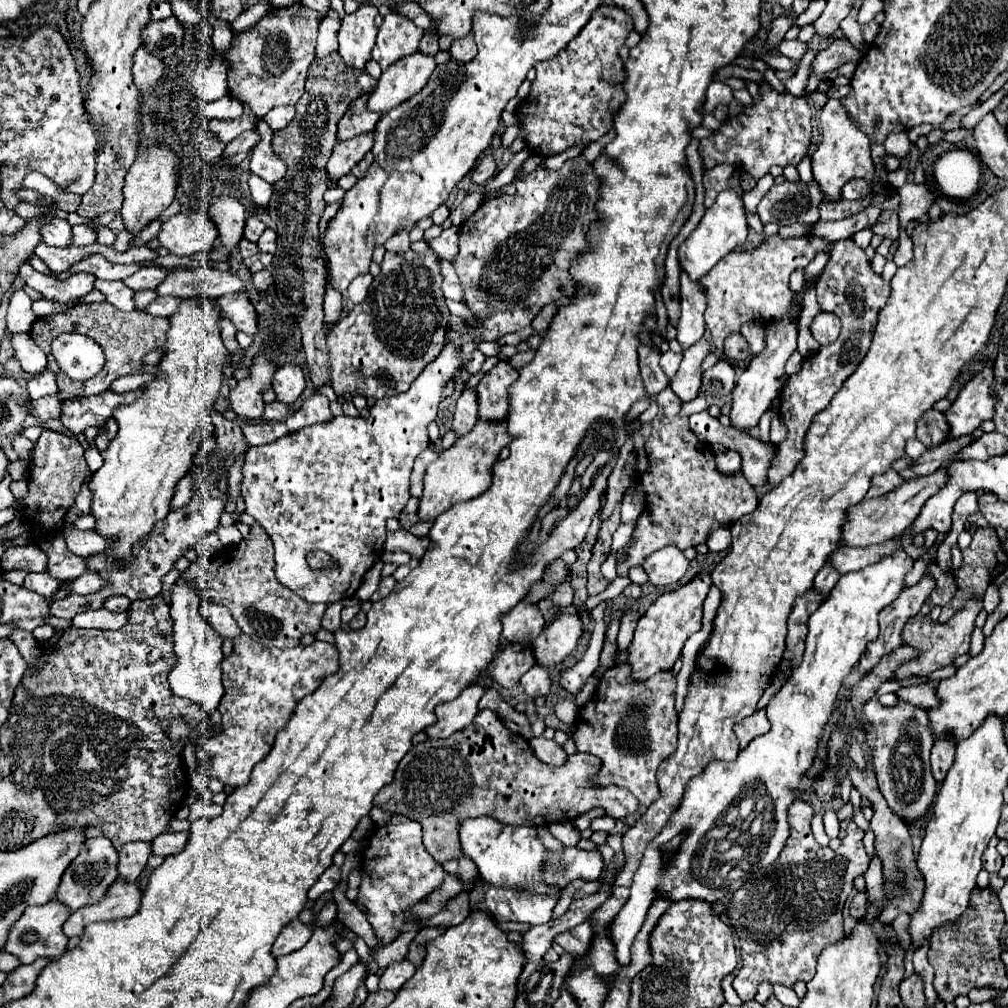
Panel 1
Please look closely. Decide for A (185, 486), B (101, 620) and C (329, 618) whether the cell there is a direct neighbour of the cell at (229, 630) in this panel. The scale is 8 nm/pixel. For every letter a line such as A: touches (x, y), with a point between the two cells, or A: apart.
A: apart
B: apart
C: apart

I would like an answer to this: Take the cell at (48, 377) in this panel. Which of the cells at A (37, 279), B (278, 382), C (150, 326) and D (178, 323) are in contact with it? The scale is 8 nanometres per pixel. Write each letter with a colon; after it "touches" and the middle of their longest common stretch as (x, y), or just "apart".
A: apart
B: apart
C: touches (55, 376)
D: apart

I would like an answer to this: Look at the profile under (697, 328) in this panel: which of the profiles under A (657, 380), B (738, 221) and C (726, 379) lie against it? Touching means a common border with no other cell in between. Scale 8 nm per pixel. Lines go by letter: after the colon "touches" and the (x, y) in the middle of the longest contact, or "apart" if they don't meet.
A: apart
B: touches (689, 276)
C: apart

